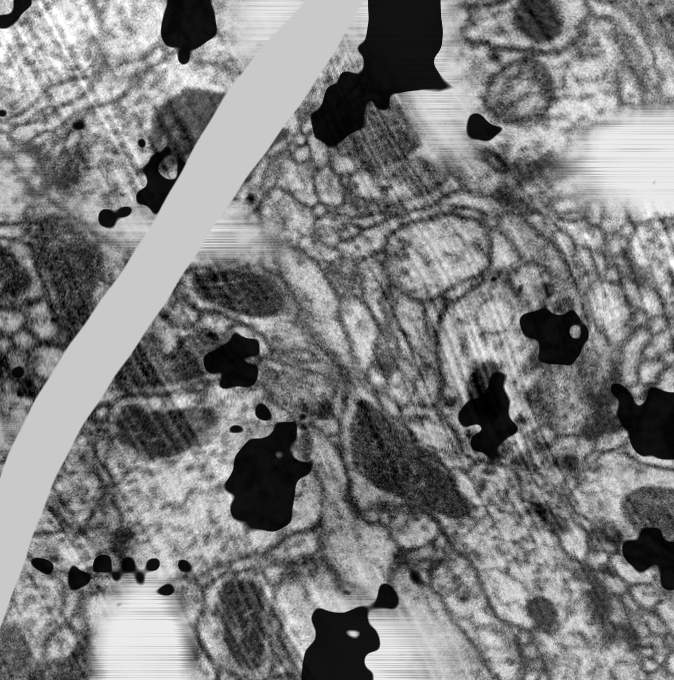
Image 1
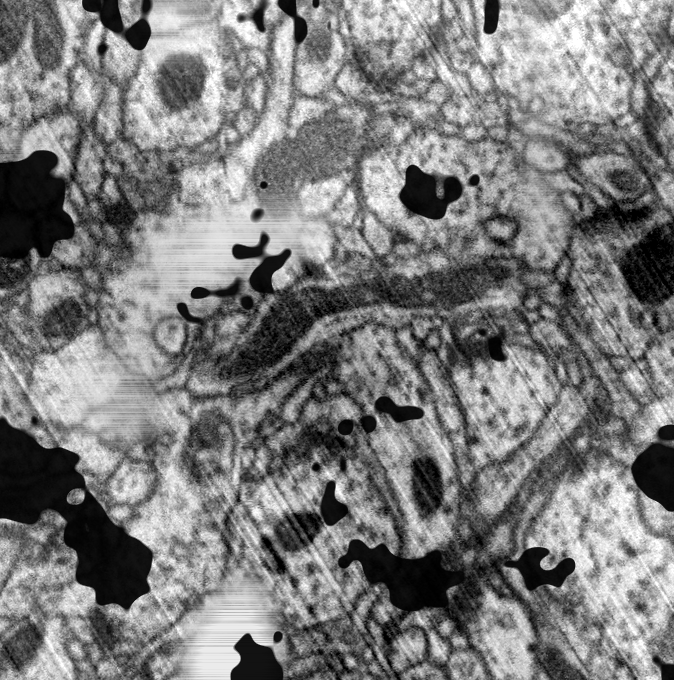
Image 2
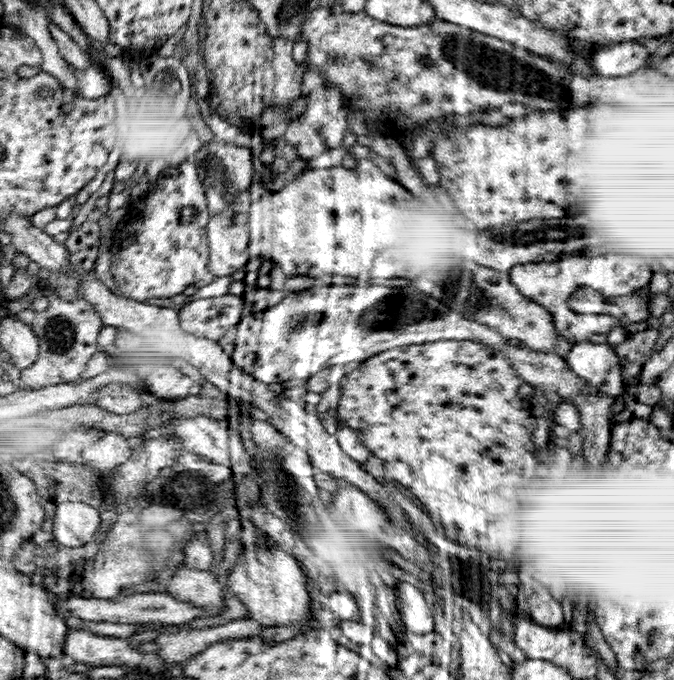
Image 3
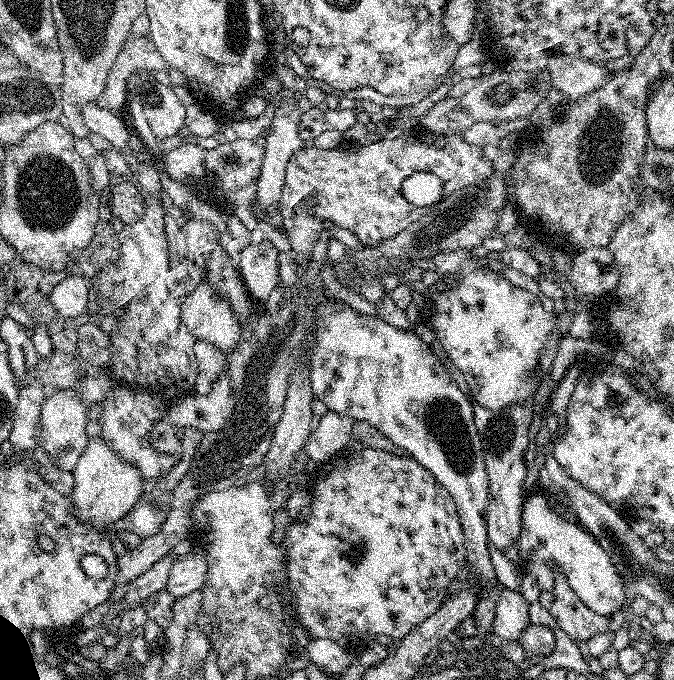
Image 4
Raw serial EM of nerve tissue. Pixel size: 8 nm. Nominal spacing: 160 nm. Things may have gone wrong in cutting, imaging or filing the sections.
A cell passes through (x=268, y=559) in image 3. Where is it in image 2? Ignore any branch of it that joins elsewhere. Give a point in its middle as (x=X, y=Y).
(x=65, y=385)

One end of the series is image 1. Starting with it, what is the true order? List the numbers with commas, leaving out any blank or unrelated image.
1, 2, 4, 3

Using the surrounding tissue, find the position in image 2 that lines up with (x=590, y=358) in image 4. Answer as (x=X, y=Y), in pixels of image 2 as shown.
(x=590, y=450)

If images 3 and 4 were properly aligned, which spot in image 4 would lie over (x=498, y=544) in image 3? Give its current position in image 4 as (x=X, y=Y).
(x=310, y=625)

